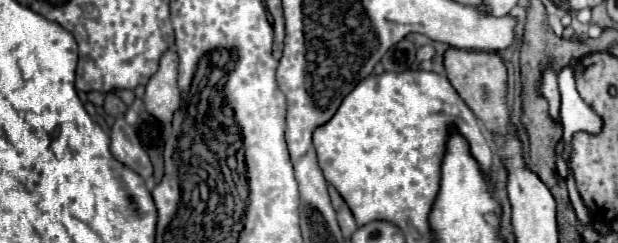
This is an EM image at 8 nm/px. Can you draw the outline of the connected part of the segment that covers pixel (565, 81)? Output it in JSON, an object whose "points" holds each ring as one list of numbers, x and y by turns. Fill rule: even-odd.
{"points":[[564,66,560,72,558,72,558,84,560,84,560,94,562,94,562,108,560,108,560,118,562,118,562,122,564,122,564,138,562,138,562,144,564,144,564,148,562,148,562,158,566,160,566,164,568,164,568,160,570,160,570,146,572,146,572,134,585,131,590,134,597,134,602,129,602,118,598,116,582,98,580,98,580,94,578,94,578,90,576,90,576,86,574,86,574,70,572,70,572,66]]}

